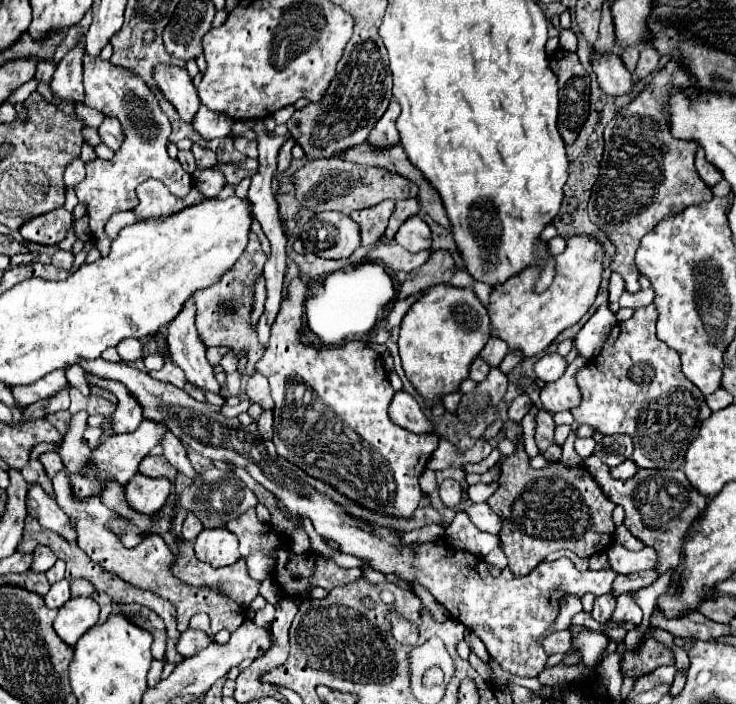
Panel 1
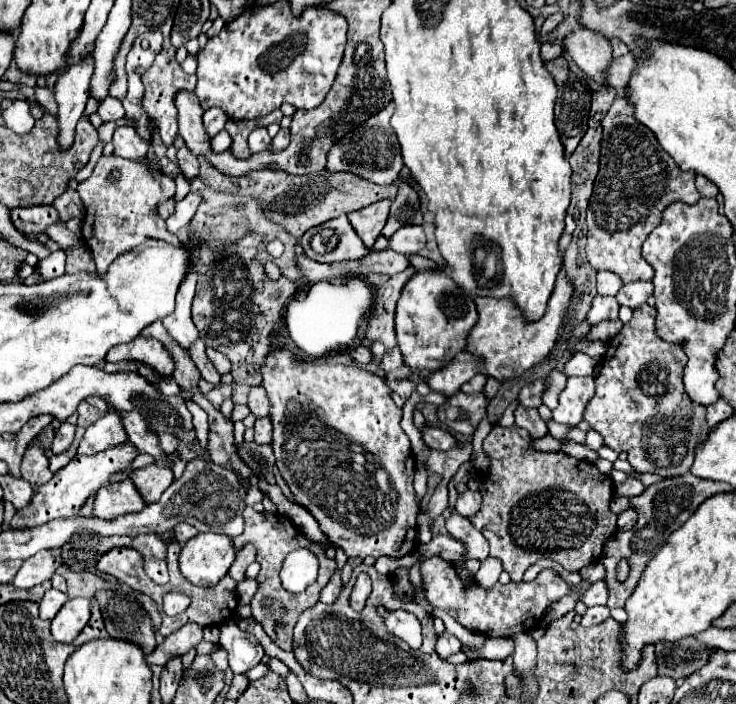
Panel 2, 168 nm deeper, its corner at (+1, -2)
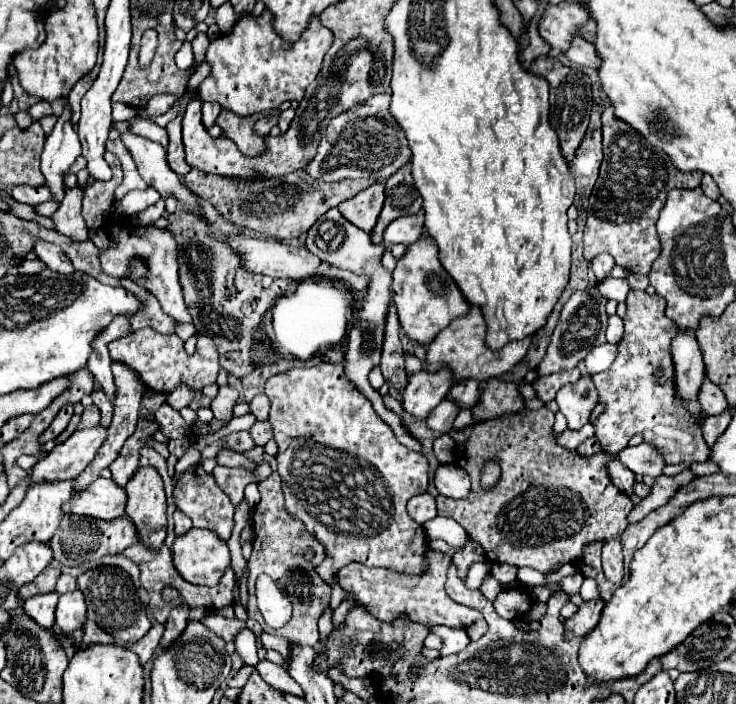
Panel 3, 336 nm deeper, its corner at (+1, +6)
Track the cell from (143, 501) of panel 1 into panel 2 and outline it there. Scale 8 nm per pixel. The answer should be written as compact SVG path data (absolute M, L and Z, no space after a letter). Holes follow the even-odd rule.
M126 478L122 482L114 482L98 490L94 500L94 514L106 520L112 520L122 514L140 512L144 506L146 502L142 500L142 494L134 486L134 482Z

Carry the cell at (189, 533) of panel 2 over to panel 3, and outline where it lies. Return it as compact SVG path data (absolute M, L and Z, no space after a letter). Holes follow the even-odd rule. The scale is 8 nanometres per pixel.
M176 510L176 512L174 512L174 532L176 532L176 536L186 534L190 528L192 528L190 518L188 518L186 514L182 514L180 510Z

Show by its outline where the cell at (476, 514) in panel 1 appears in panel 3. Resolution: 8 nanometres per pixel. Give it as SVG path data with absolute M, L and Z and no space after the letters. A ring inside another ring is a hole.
M444 464L444 466L436 468L434 486L442 496L466 498L466 494L470 492L470 478L460 466Z

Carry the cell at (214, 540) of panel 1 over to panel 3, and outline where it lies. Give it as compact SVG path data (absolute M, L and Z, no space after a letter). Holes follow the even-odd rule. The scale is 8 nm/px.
M190 528L186 534L176 536L172 546L174 568L178 574L198 586L216 586L230 566L230 550L210 530Z

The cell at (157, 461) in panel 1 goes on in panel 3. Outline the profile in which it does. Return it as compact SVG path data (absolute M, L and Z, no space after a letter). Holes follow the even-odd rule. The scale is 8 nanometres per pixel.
M144 466L144 468L136 470L136 474L128 480L124 490L126 490L126 498L128 498L126 500L126 516L136 526L138 540L150 550L162 548L164 538L166 538L166 494L164 494L162 478L158 476L158 472L154 468Z

